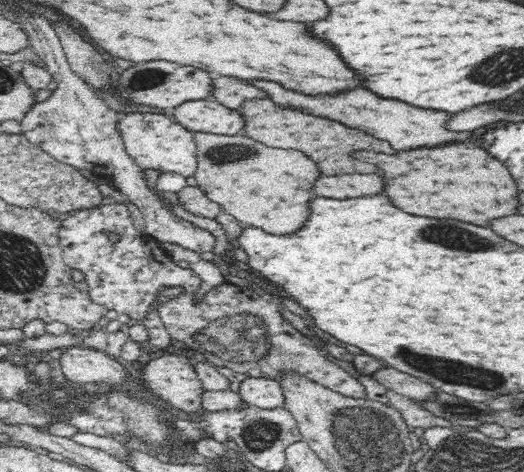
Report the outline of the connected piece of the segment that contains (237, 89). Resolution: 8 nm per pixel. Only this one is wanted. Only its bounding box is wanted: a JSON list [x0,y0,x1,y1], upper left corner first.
[212,76,264,110]

